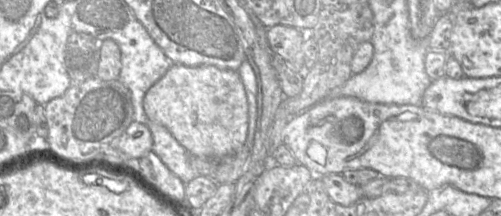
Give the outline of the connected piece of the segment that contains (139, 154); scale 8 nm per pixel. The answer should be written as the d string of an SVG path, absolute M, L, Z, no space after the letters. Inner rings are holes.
M132 121L125 132L110 145L131 158L140 159L153 150L153 137L145 124Z

